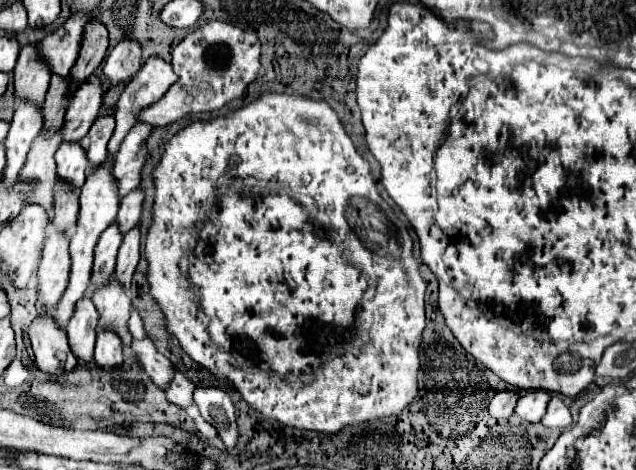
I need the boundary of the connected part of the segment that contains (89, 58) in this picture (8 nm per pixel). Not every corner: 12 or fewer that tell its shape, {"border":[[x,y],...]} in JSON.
{"border":[[85,28],[79,58],[71,68],[73,88],[101,64],[109,46],[107,28]]}

